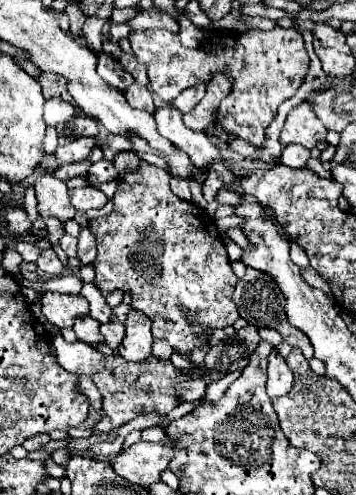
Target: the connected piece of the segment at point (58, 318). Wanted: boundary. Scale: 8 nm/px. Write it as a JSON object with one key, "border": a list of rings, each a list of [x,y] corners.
{"border":[[[43,292],[41,312],[51,324],[65,328],[65,326],[73,326],[75,316],[89,314],[89,304],[81,294],[67,296],[59,292]]]}

